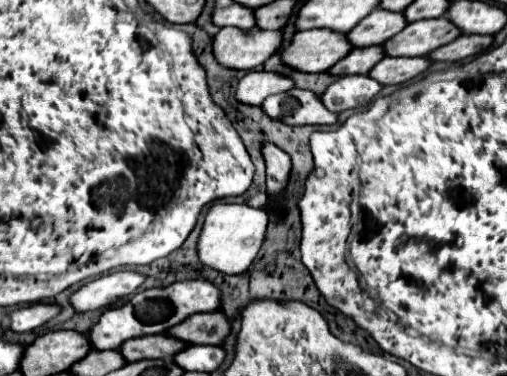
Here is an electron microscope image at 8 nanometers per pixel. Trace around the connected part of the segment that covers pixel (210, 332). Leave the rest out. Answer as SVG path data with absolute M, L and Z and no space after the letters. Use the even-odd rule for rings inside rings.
M215 310L187 318L183 324L177 324L177 328L171 328L169 334L191 344L221 344L229 332L229 318L223 310Z

